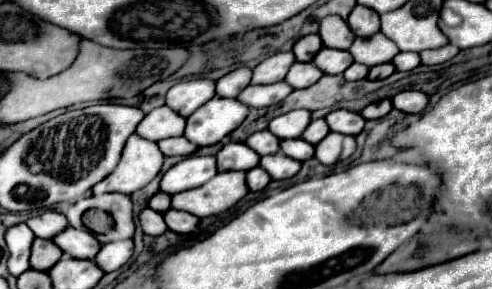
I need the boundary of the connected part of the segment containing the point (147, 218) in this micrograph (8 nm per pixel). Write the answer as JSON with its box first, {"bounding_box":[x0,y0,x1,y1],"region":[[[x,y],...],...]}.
{"bounding_box":[140,207,168,235],"region":[[[146,207],[142,213],[140,213],[140,223],[142,223],[142,229],[146,235],[164,235],[168,231],[166,227],[166,221],[164,221],[164,215],[162,213],[156,213],[154,209]]]}

